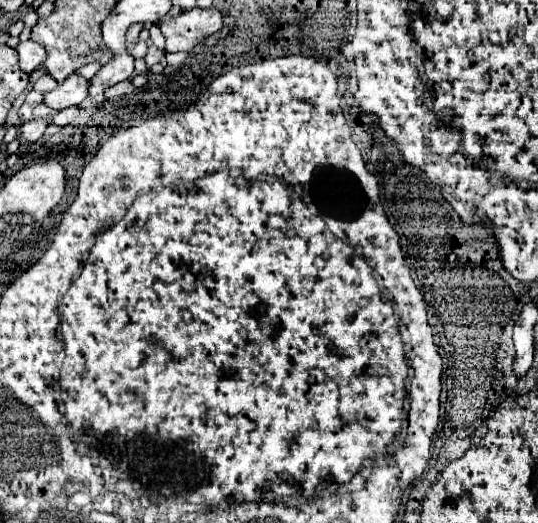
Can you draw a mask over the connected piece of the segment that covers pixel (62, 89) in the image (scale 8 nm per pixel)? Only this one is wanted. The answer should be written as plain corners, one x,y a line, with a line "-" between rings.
71,75
63,83
57,85
57,89
43,95
43,103
55,111
61,111
65,107
79,105
87,97
89,83
83,81
79,75

